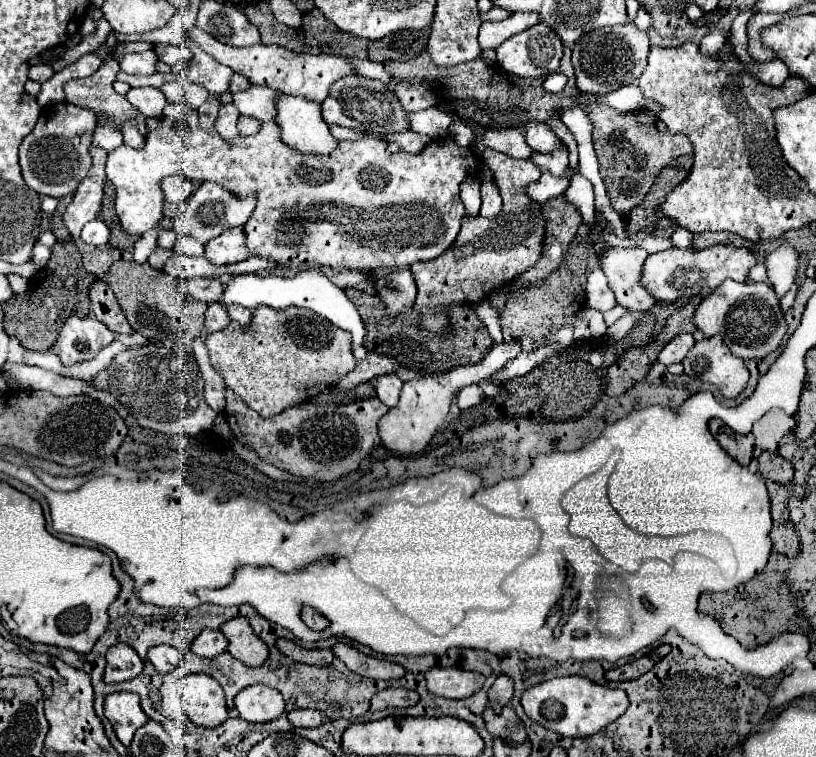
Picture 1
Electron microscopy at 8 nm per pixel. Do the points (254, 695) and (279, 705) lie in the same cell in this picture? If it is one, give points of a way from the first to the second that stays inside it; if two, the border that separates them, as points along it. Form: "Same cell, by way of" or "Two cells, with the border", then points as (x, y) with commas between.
Same cell, by way of (266, 701)

